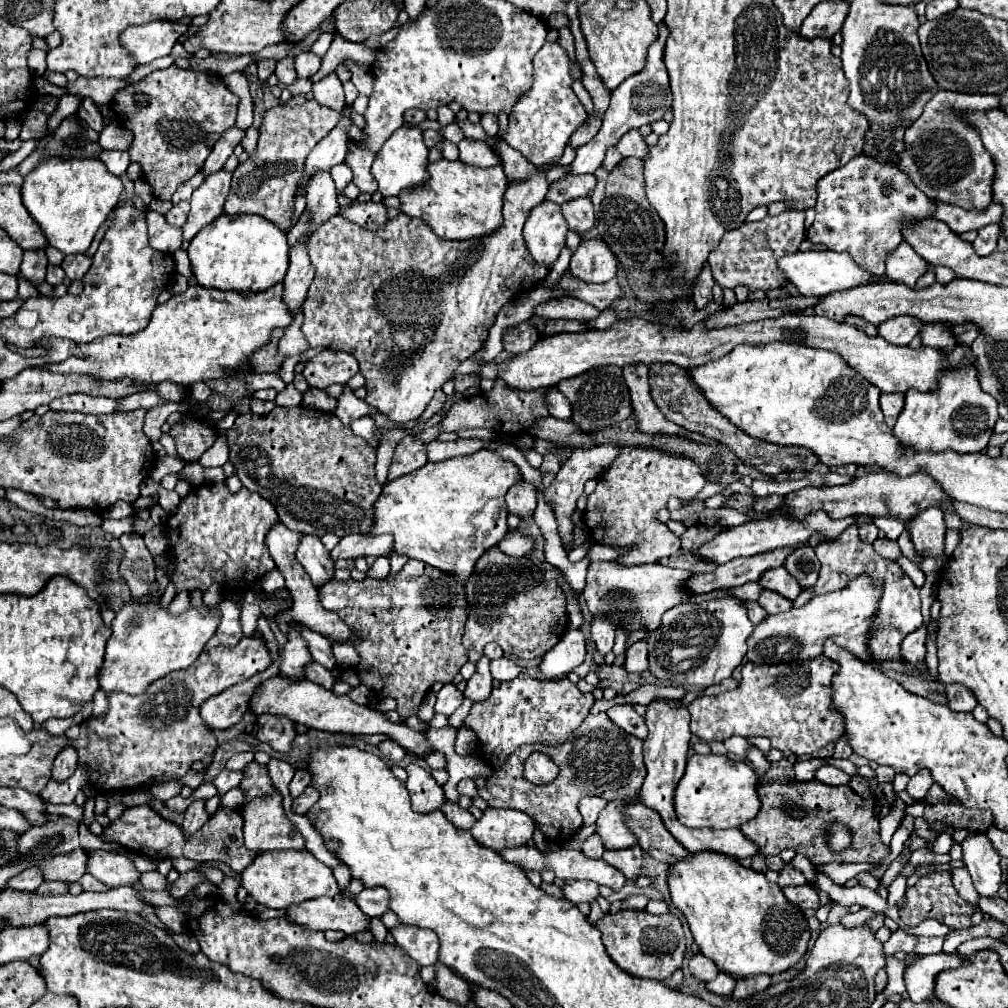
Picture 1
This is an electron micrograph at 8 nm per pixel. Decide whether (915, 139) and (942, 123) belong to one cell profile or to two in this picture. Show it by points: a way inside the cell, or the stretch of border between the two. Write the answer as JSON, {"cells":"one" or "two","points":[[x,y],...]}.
{"cells":"one","points":[[925,127]]}

